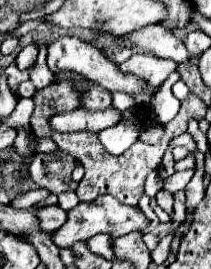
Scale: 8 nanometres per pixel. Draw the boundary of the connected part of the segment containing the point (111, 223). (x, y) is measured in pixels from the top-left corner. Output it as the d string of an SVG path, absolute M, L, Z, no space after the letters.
M99 196L97 200L93 202L87 202L87 204L77 204L75 208L71 208L67 212L67 222L53 234L53 242L55 246L59 248L71 248L75 242L81 242L81 240L89 240L91 236L95 234L111 234L113 238L119 238L119 236L125 236L129 232L135 232L135 230L141 230L145 226L149 226L151 222L147 220L147 216L139 210L139 208L131 208L131 206L125 206L121 204L117 198L113 196Z

